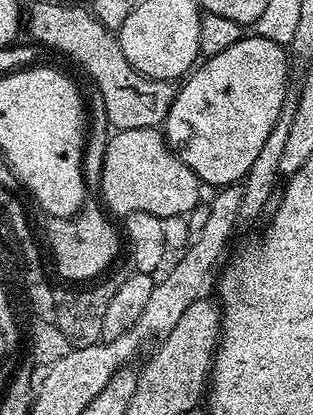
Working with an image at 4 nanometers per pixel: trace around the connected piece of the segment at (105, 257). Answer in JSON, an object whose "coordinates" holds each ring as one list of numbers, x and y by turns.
{"coordinates":[[87,206,76,212,74,216,56,216,46,221,48,223,47,240,51,243,51,256,55,259,55,268,67,280,79,280,75,282,94,281,96,278,102,277,116,263,114,260,115,255,119,252,119,244,121,248,121,236,117,228,117,233,115,233,114,226,106,220,108,217,105,215,104,209,99,208]]}

